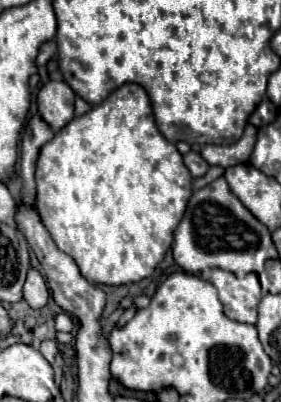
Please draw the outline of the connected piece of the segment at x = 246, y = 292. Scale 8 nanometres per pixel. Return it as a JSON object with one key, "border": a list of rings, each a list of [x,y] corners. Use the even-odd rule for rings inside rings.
{"border":[[[206,269],[202,277],[216,285],[226,317],[240,323],[256,323],[256,307],[262,299],[261,284],[256,273],[236,277],[222,269]]]}

